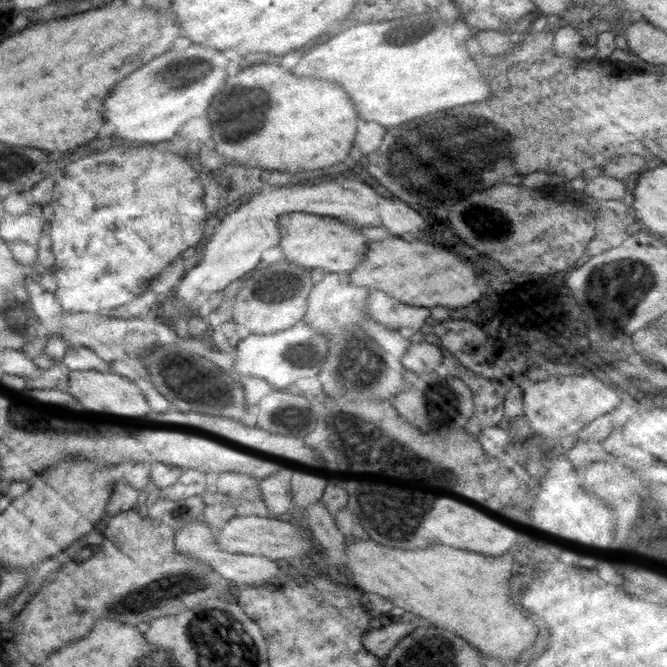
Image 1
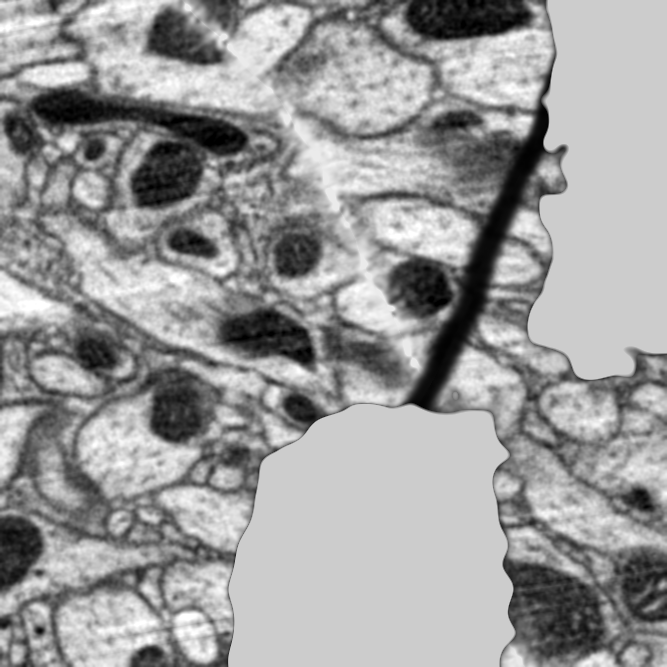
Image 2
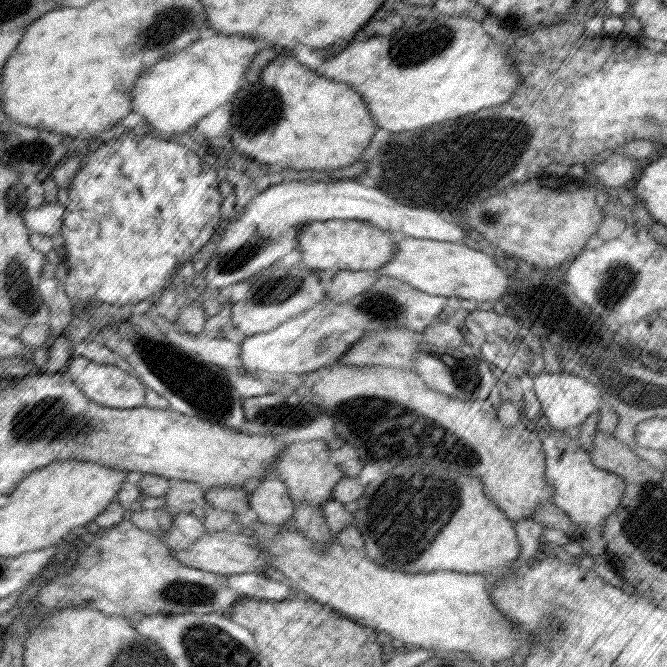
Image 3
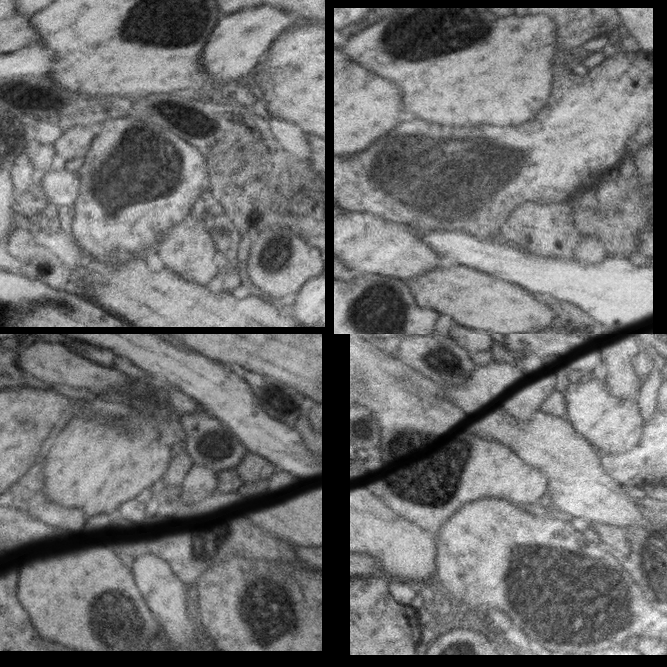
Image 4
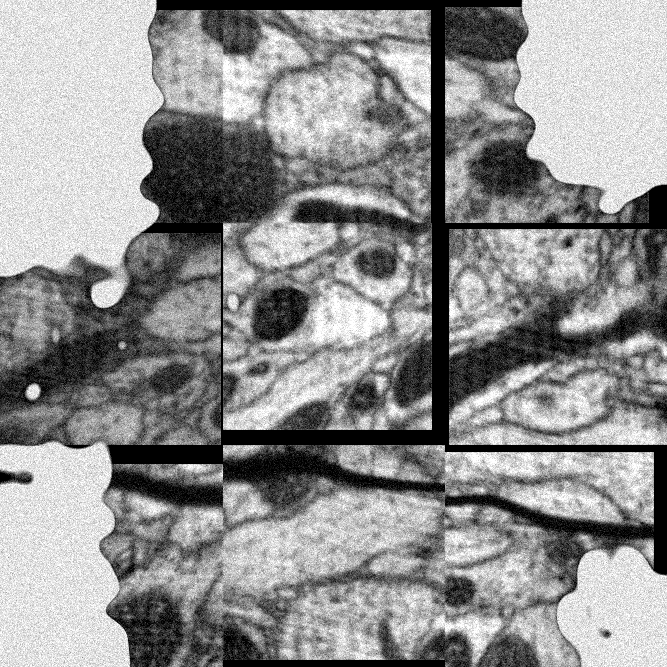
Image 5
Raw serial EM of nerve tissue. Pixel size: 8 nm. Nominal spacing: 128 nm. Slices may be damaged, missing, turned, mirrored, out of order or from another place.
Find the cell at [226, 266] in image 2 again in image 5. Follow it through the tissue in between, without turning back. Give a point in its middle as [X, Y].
[470, 290]

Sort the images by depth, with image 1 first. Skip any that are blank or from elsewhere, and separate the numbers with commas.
1, 3, 5, 4, 2

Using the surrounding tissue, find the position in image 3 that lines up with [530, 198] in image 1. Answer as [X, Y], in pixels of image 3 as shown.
[529, 192]

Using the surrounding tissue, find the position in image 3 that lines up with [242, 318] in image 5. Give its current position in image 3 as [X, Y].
[428, 304]

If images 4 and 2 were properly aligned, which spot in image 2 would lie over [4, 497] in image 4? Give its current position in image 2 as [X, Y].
[18, 500]

